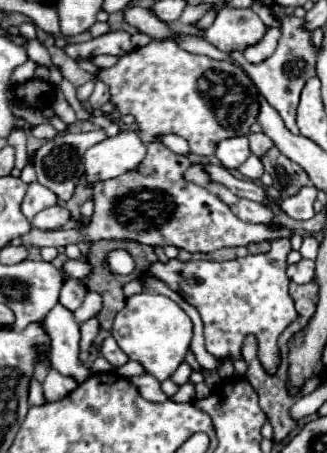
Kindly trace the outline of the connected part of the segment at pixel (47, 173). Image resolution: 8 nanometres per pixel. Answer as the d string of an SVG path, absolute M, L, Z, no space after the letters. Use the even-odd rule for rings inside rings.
M93 130L93 132L57 134L53 140L47 140L35 152L35 172L37 172L39 184L43 184L45 188L55 192L59 200L69 200L75 194L79 180L83 178L83 156L85 156L87 148L105 140L105 138L107 138L107 134L103 130Z

